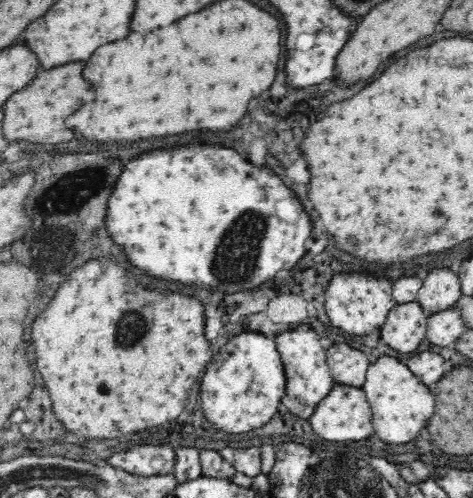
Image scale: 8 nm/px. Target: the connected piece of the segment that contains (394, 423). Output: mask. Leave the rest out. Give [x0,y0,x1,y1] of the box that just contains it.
[362,356,435,444]

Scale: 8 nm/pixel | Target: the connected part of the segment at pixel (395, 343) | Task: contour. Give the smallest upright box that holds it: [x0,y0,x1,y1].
[380,301,427,352]

